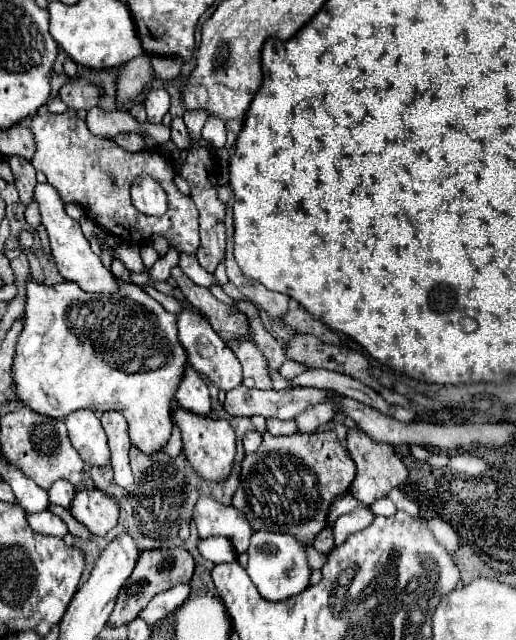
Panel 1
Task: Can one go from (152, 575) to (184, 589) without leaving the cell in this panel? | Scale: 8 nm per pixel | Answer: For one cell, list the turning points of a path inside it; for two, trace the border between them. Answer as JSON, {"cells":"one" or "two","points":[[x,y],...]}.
{"cells":"two","points":[[137,617],[142,610],[146,609],[152,598],[157,597],[158,594],[180,584],[189,584]]}

